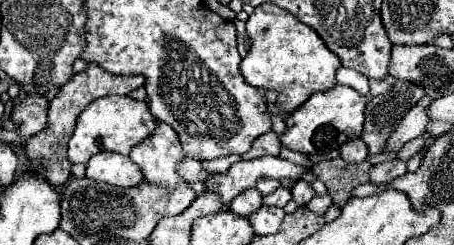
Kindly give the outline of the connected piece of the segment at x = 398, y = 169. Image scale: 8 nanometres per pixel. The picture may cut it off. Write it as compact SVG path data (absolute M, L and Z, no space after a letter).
M387 160L369 170L369 182L375 186L385 186L387 182L403 176L407 172L407 164L403 160Z

